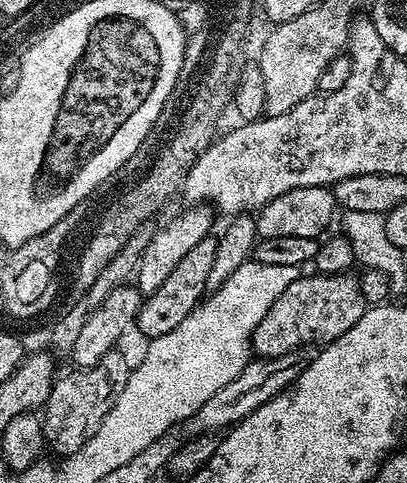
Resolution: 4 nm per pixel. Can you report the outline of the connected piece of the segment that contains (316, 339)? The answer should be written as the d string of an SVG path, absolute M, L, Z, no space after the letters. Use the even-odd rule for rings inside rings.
M350 271L310 275L303 274L298 280L289 282L289 286L285 286L285 294L281 294L281 298L269 306L269 314L261 318L251 336L251 347L256 357L284 356L307 350L310 344L332 344L357 322L357 318L361 318L361 314L367 312L369 305L362 294L358 275L351 276Z

